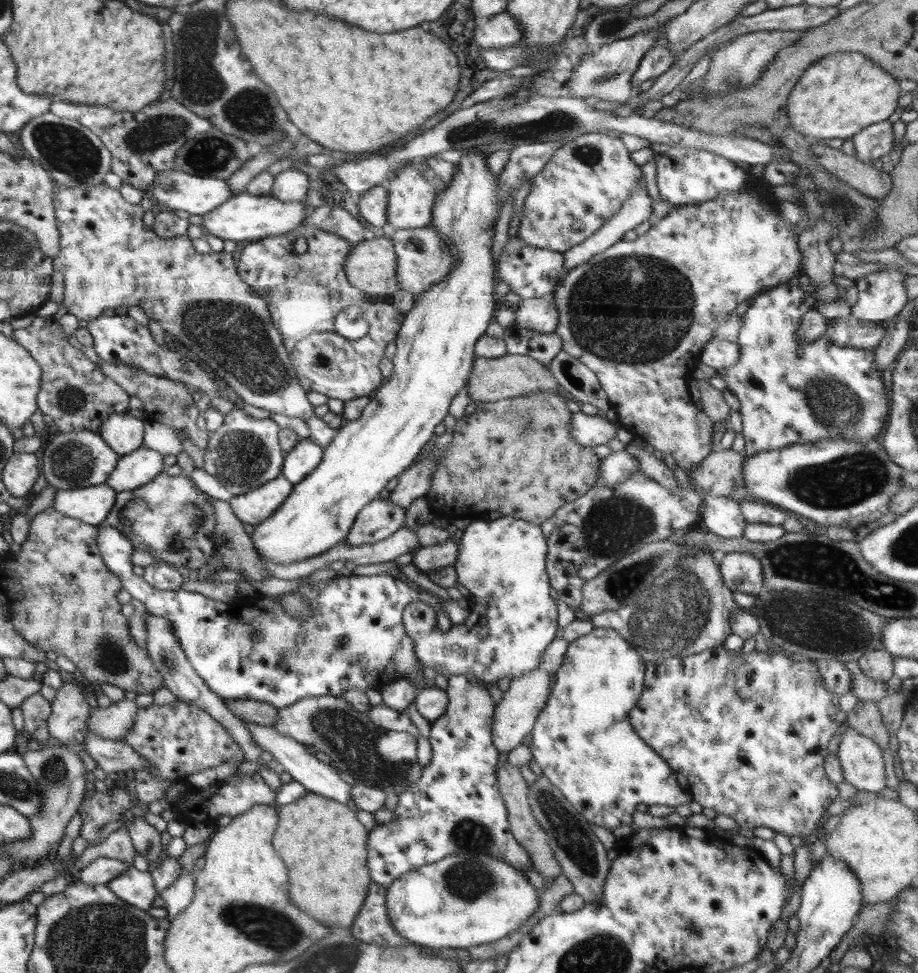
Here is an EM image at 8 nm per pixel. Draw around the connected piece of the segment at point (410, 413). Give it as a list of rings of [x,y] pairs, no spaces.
[[[477,147],[468,148],[471,152],[463,155],[456,163],[457,171],[452,182],[446,190],[436,195],[432,210],[430,225],[434,226],[442,242],[448,246],[455,264],[454,271],[416,297],[414,306],[404,314],[401,329],[395,338],[398,349],[391,361],[392,377],[370,394],[369,403],[360,418],[346,422],[338,429],[336,436],[323,449],[318,466],[302,482],[293,486],[292,493],[265,521],[254,526],[255,530],[249,535],[259,556],[271,558],[280,564],[292,564],[344,542],[357,514],[366,504],[379,497],[392,478],[400,476],[411,466],[418,454],[423,452],[426,442],[435,434],[436,425],[446,418],[454,396],[461,388],[465,388],[474,368],[476,342],[485,334],[494,318],[496,269],[490,248],[501,212],[501,202],[497,197],[497,175],[487,166],[489,154],[474,153]]]

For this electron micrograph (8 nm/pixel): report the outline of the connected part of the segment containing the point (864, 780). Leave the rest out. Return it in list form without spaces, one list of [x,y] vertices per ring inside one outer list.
[[[848,727],[839,745],[837,758],[848,784],[875,793],[886,788],[884,758],[876,742]]]

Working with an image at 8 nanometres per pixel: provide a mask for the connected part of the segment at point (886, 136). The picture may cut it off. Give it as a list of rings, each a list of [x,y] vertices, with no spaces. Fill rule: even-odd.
[[[883,123],[867,126],[852,138],[856,150],[856,158],[864,164],[872,164],[892,150],[894,133],[892,124]]]

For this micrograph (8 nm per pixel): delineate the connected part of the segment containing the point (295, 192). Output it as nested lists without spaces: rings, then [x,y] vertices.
[[[286,170],[274,177],[270,196],[282,203],[303,201],[309,187],[308,175],[300,170]]]

